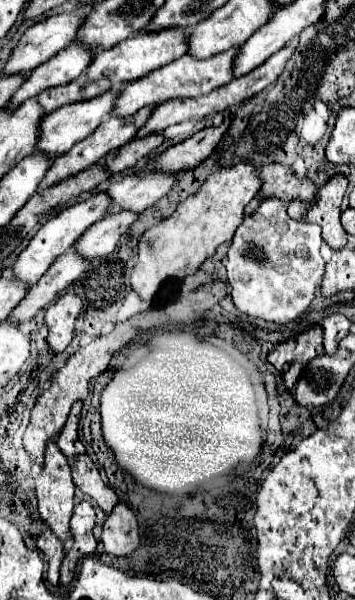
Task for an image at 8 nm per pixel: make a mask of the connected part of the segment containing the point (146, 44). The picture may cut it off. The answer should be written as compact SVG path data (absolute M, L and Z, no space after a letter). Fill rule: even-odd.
M162 29L162 33L138 33L126 41L120 41L114 45L114 49L106 49L106 53L96 53L94 61L88 69L88 77L92 81L100 79L100 75L108 77L110 83L120 83L120 81L132 81L138 77L148 75L150 71L182 57L186 53L186 41L190 39L190 33L182 33L180 29Z

